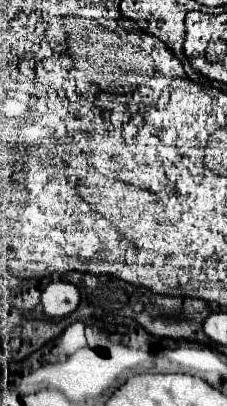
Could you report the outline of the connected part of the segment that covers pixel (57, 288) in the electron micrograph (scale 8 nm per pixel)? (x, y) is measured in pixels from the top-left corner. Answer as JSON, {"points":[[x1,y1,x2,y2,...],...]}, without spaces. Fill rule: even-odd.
{"points":[[51,281,41,295,43,311,49,317,67,317,77,309,79,301,79,289,67,281]]}

